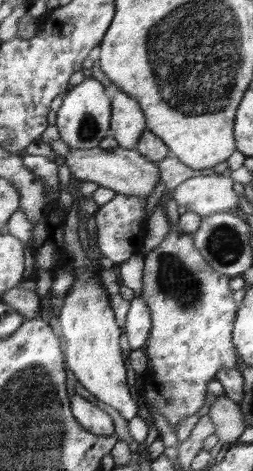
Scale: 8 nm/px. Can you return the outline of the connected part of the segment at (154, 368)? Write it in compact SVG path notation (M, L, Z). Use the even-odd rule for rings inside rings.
M173 229L164 240L144 255L141 299L151 310L153 329L144 348L148 358L147 373L143 378L145 397L161 417L174 429L184 419L197 415L207 405L208 385L219 375L220 369L236 367L235 347L231 343L231 329L235 327L237 303L229 275L219 275L195 246L190 234Z

